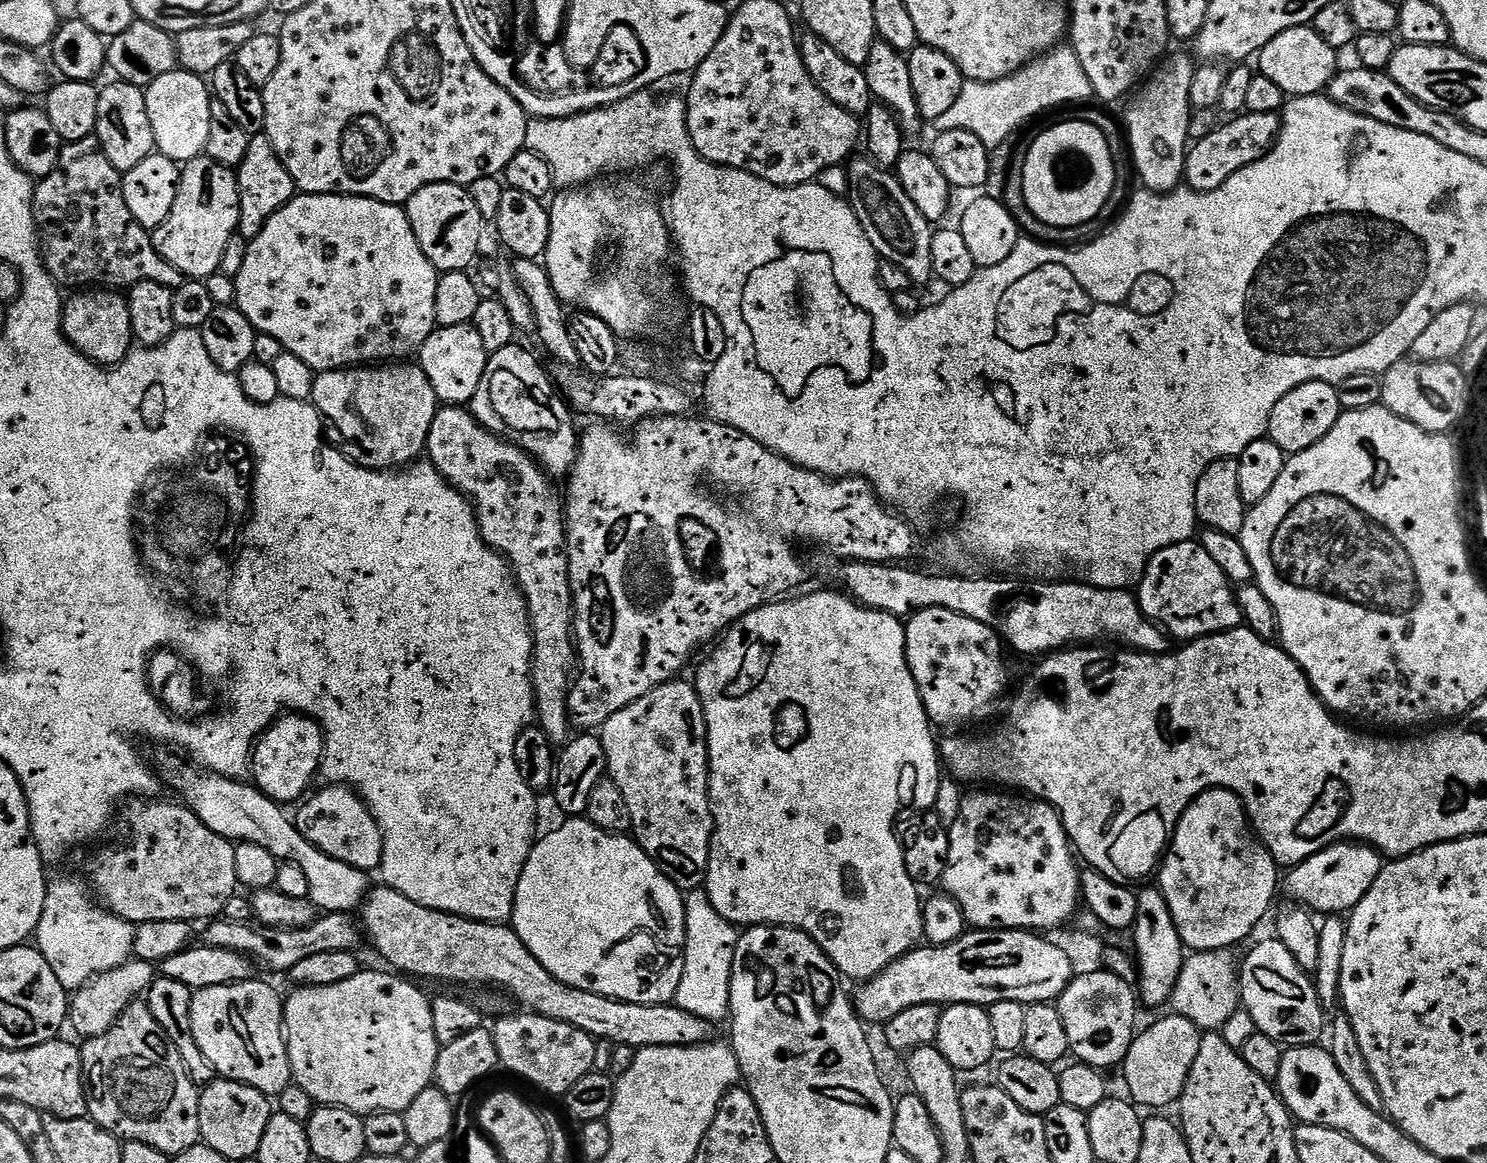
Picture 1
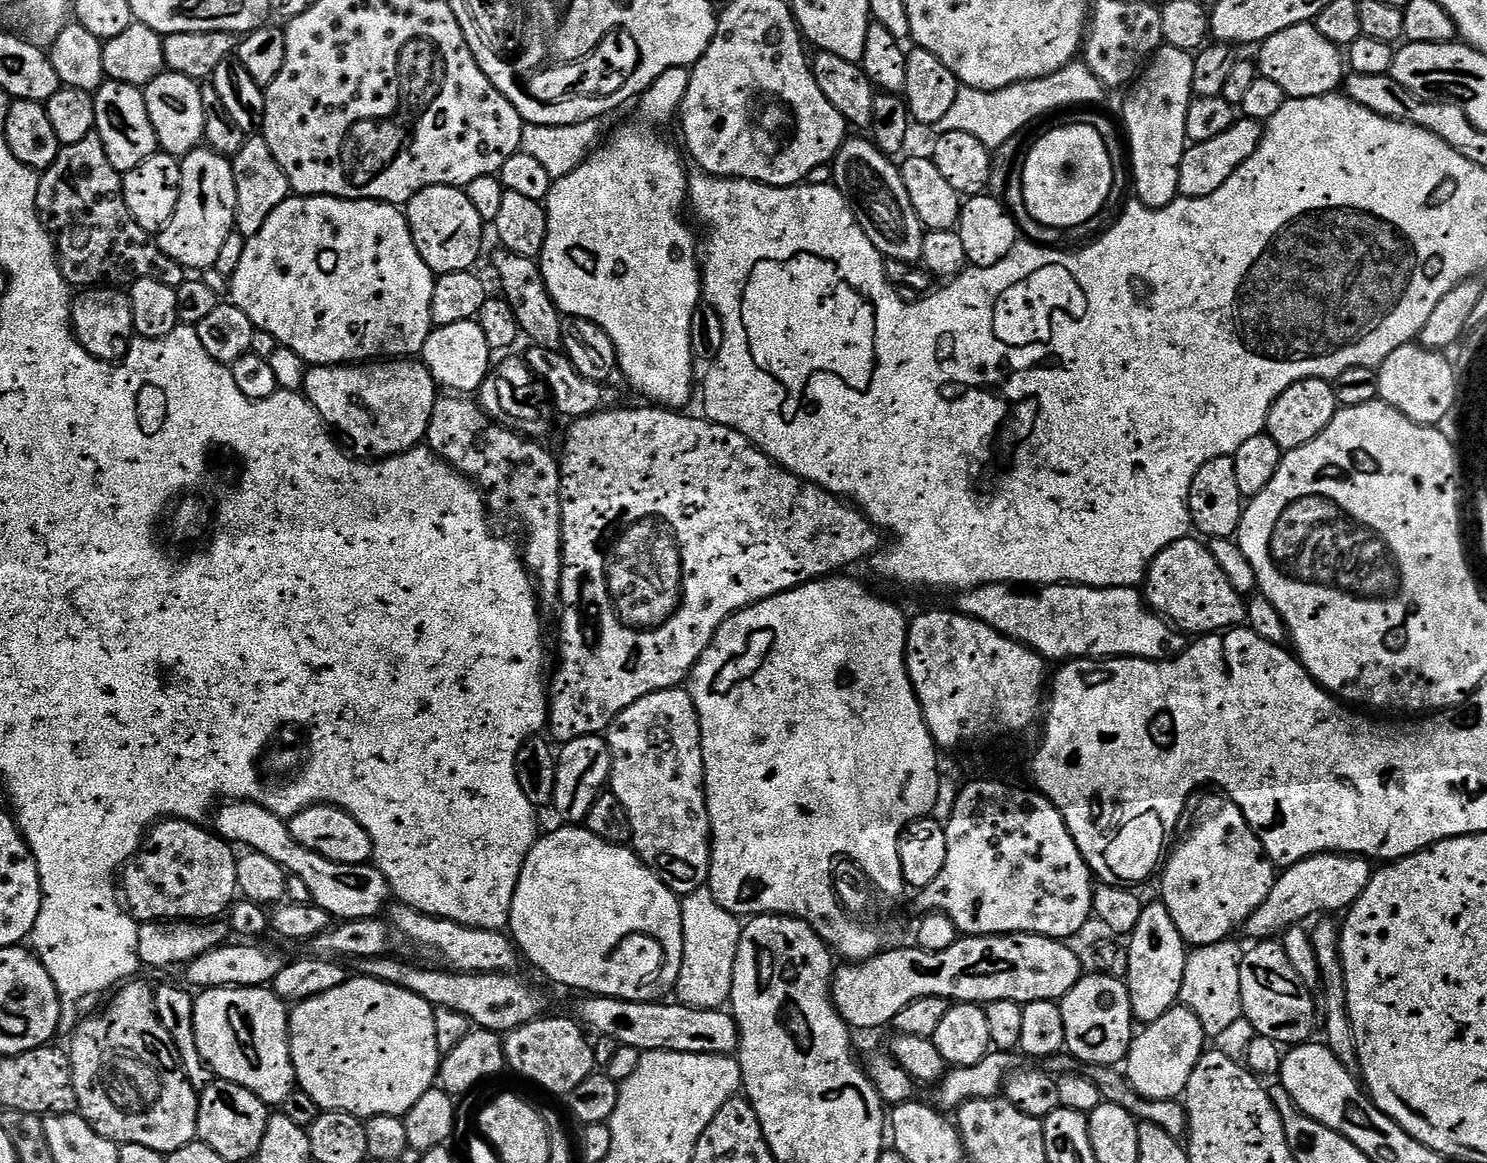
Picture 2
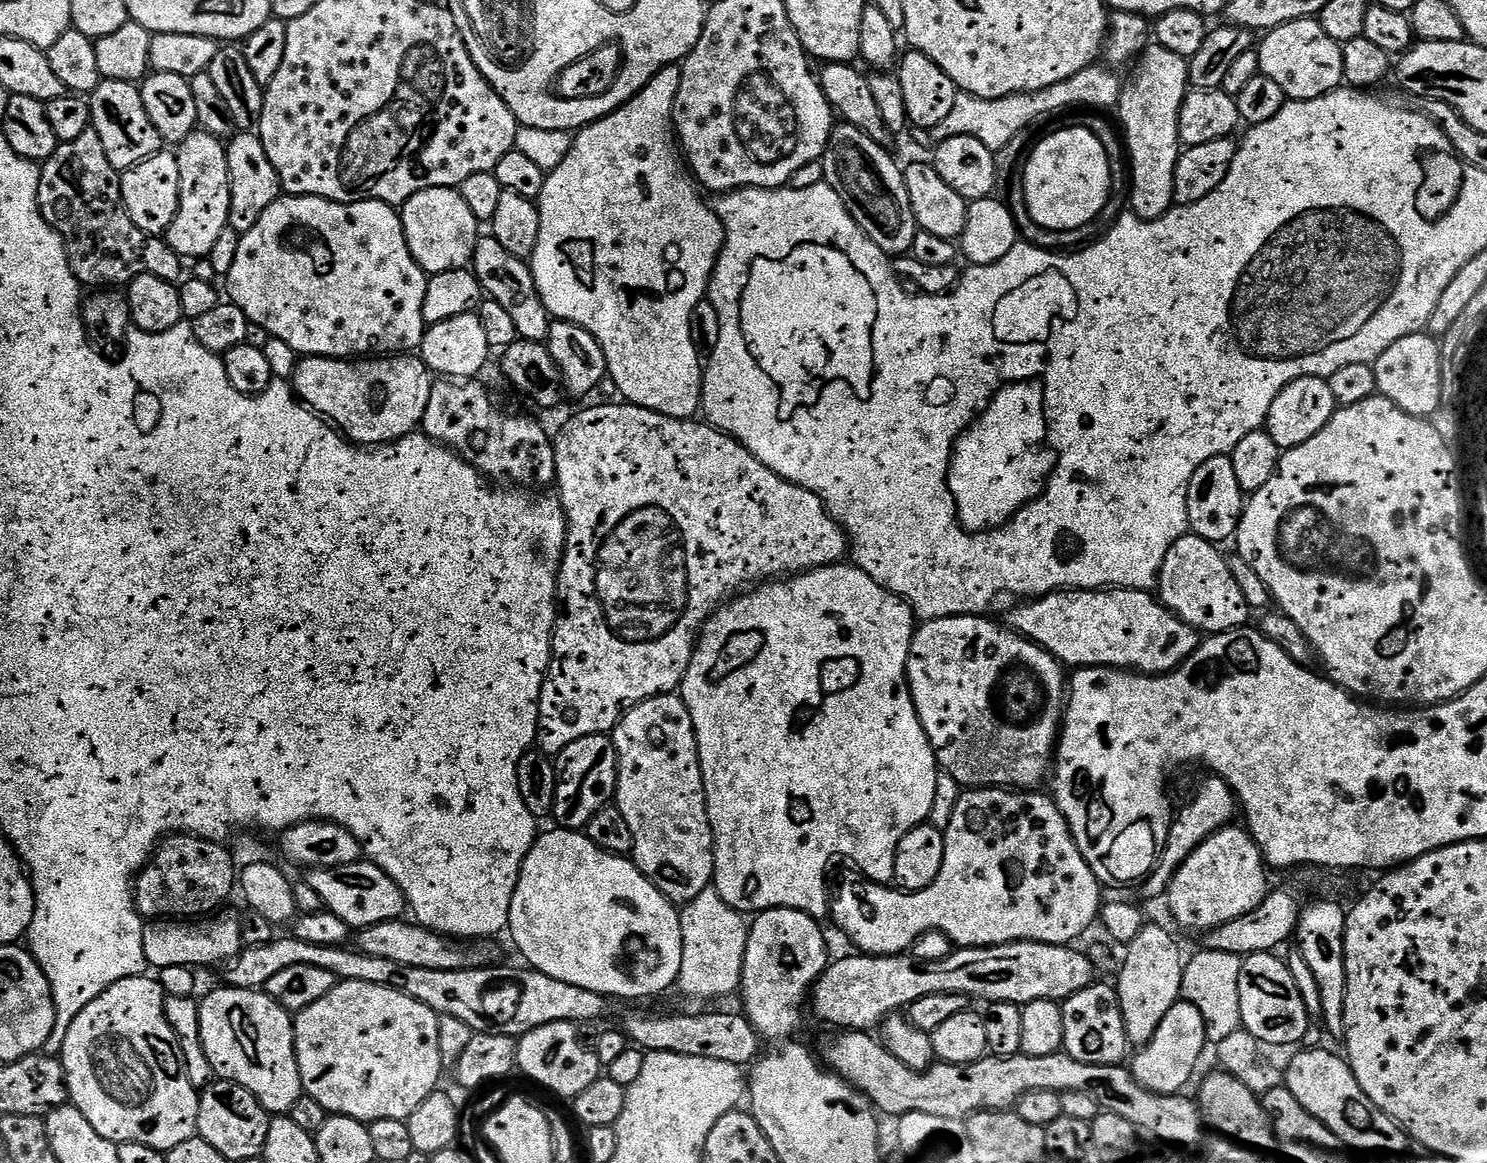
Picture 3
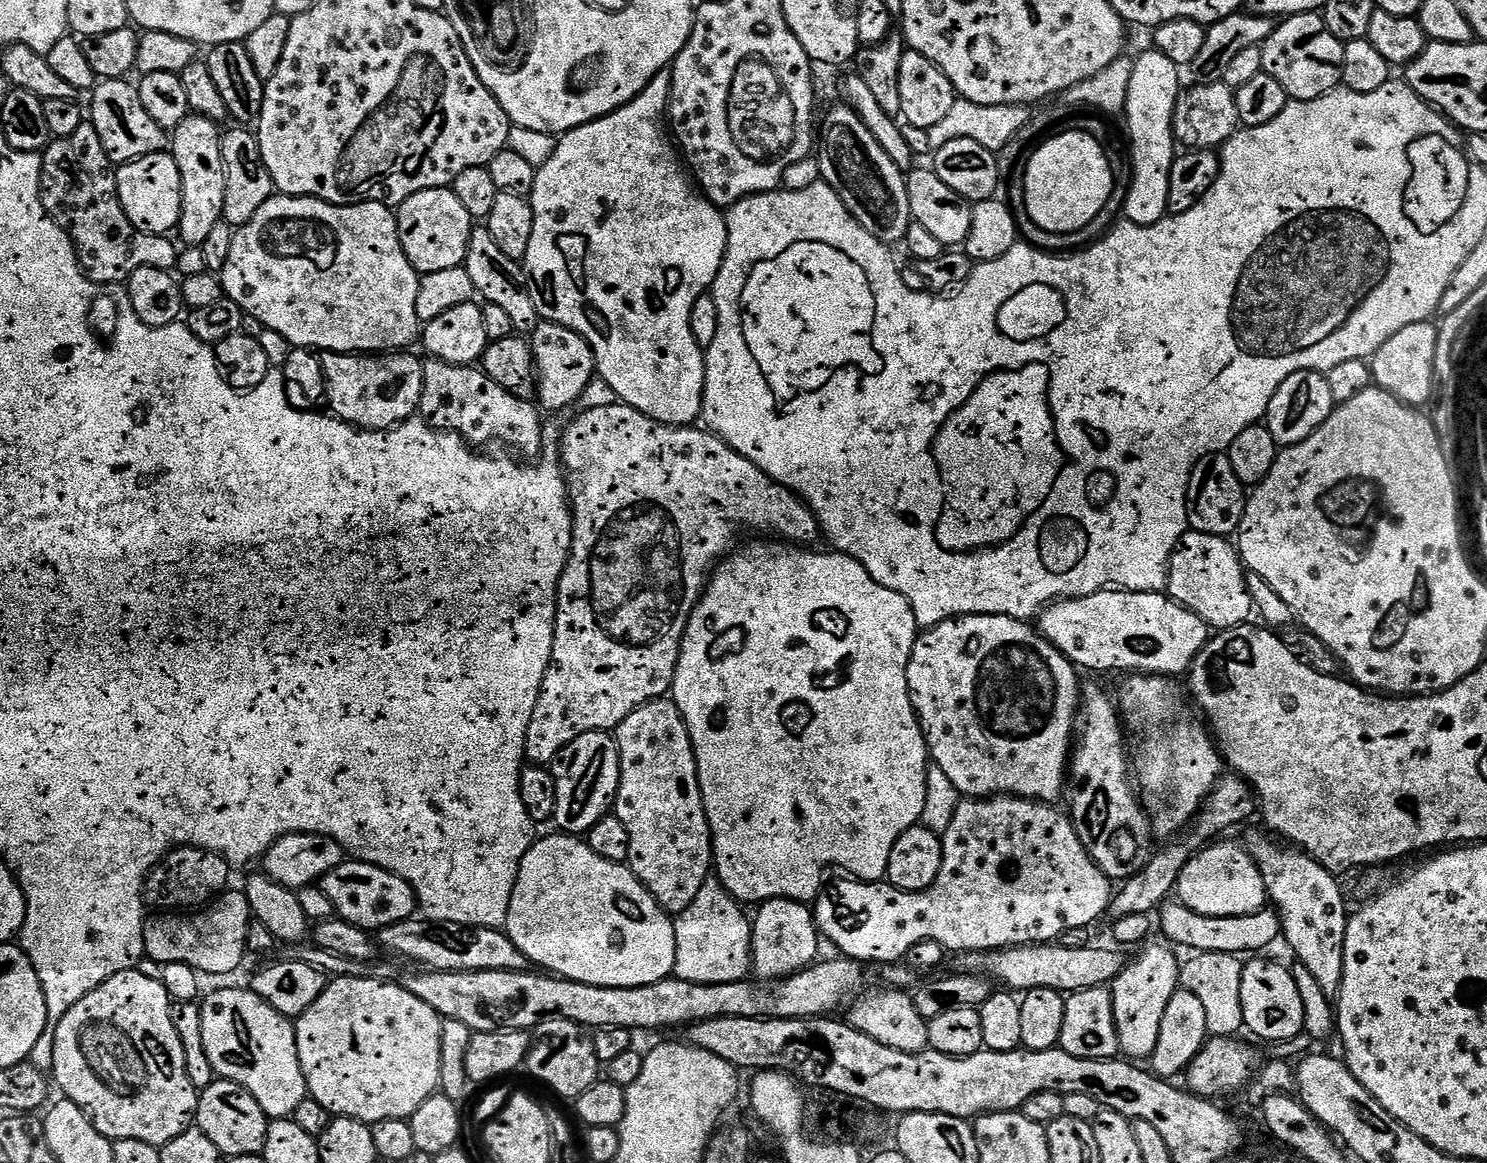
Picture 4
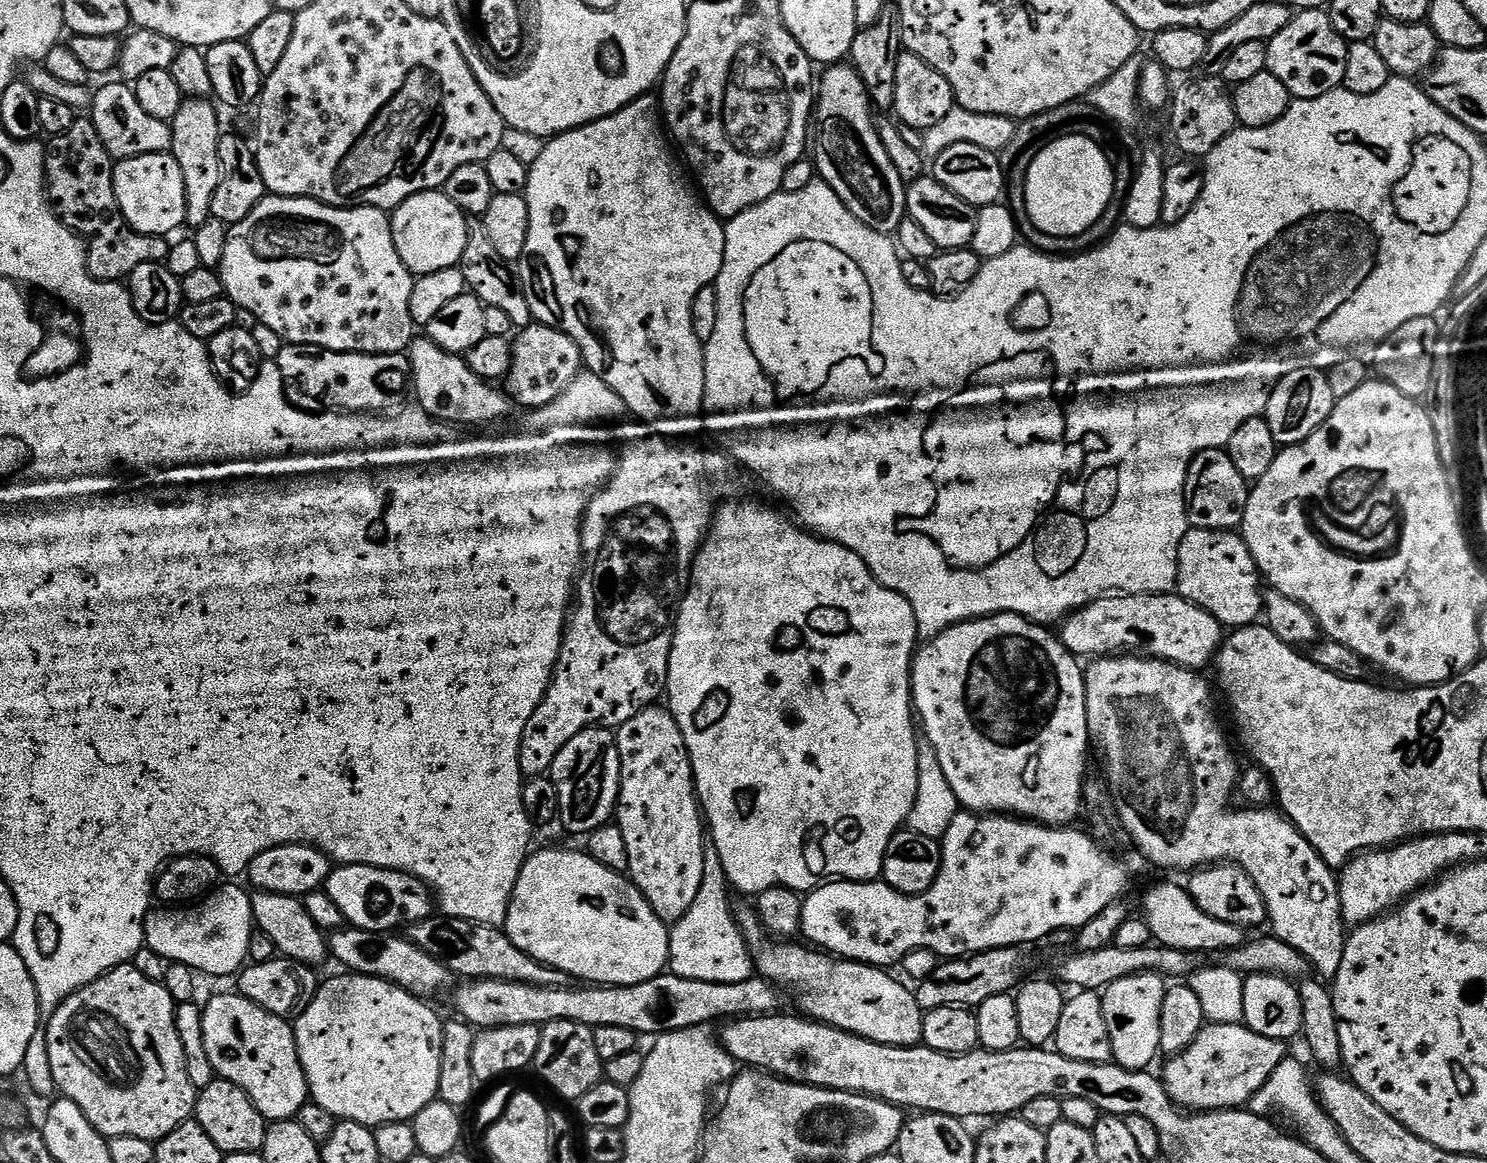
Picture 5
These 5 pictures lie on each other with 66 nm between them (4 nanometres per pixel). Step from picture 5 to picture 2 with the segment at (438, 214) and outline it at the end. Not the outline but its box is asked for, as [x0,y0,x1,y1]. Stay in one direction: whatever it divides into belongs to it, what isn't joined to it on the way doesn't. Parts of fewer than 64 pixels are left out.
[406,184,486,276]

